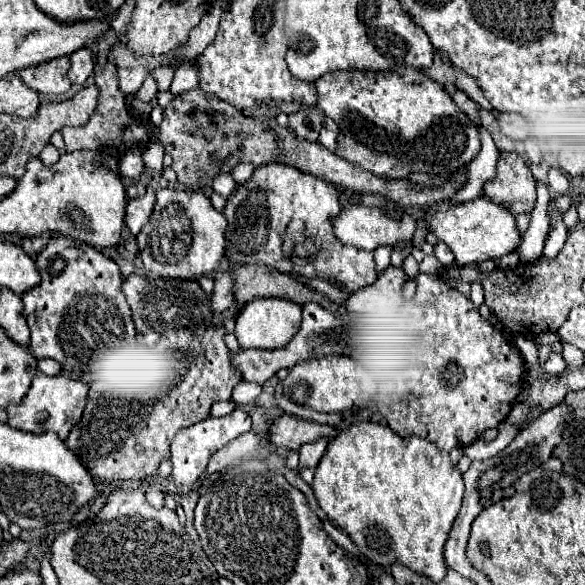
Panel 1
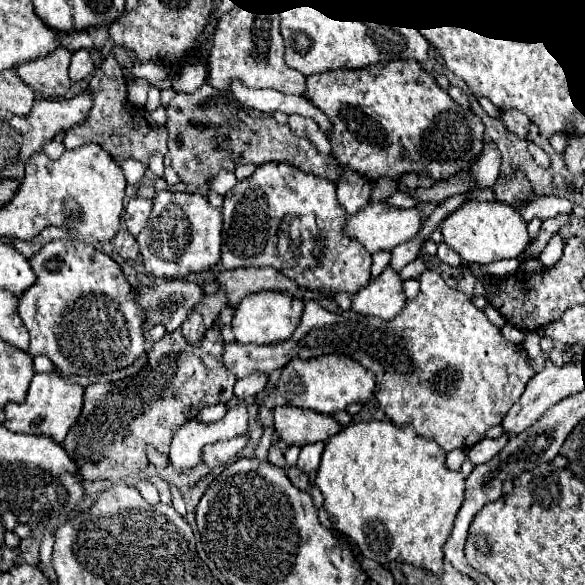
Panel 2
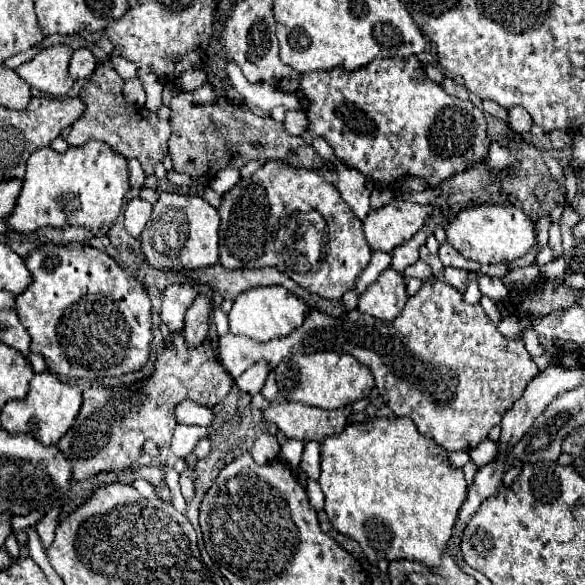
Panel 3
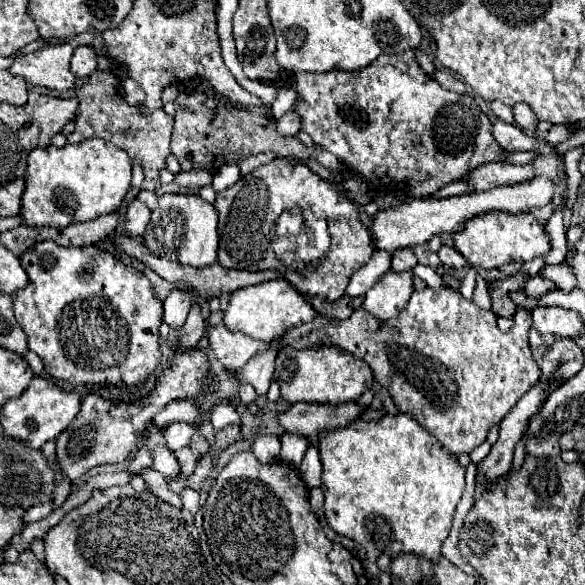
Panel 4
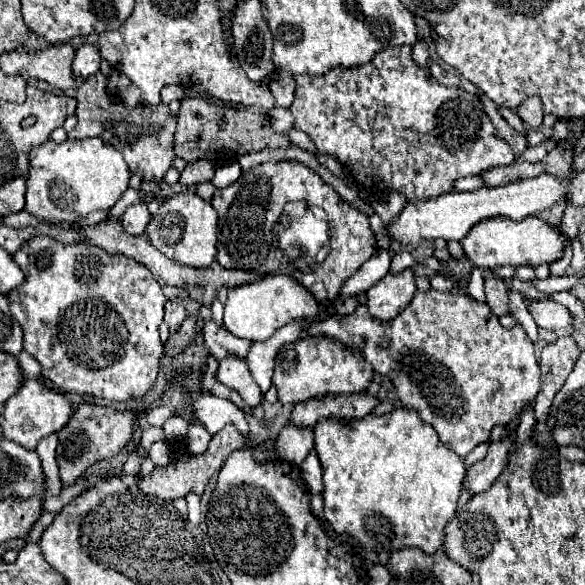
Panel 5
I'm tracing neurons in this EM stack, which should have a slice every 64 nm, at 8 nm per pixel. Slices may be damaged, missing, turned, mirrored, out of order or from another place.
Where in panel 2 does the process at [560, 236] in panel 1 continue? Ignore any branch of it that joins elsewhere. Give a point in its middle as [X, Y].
[552, 255]

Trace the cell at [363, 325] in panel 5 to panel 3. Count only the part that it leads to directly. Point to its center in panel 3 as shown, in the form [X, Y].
[442, 362]

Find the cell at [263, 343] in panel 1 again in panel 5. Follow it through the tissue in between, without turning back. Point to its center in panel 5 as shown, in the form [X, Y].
[254, 312]

